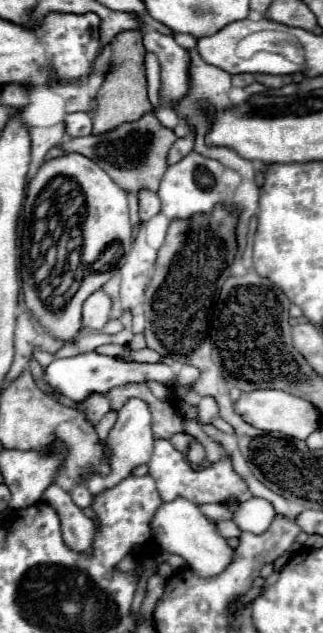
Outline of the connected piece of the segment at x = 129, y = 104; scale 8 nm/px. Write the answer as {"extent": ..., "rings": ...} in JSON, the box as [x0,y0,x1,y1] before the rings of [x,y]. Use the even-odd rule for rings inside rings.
{"extent":[93,30,153,134],"rings":[[[127,30],[115,36],[111,42],[113,56],[109,60],[109,72],[105,76],[105,82],[97,94],[99,106],[93,112],[93,134],[103,134],[119,124],[139,120],[145,112],[153,112],[153,104],[147,98],[147,76],[145,76],[145,46],[143,46],[143,36],[139,30]],[[137,58],[139,58],[139,68],[137,68]]]}

